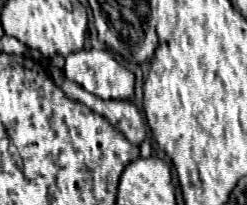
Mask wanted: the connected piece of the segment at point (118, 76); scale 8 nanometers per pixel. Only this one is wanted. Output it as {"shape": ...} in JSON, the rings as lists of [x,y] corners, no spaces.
{"shape":[[[82,49],[66,57],[64,75],[100,99],[132,99],[136,77],[108,49]]]}

